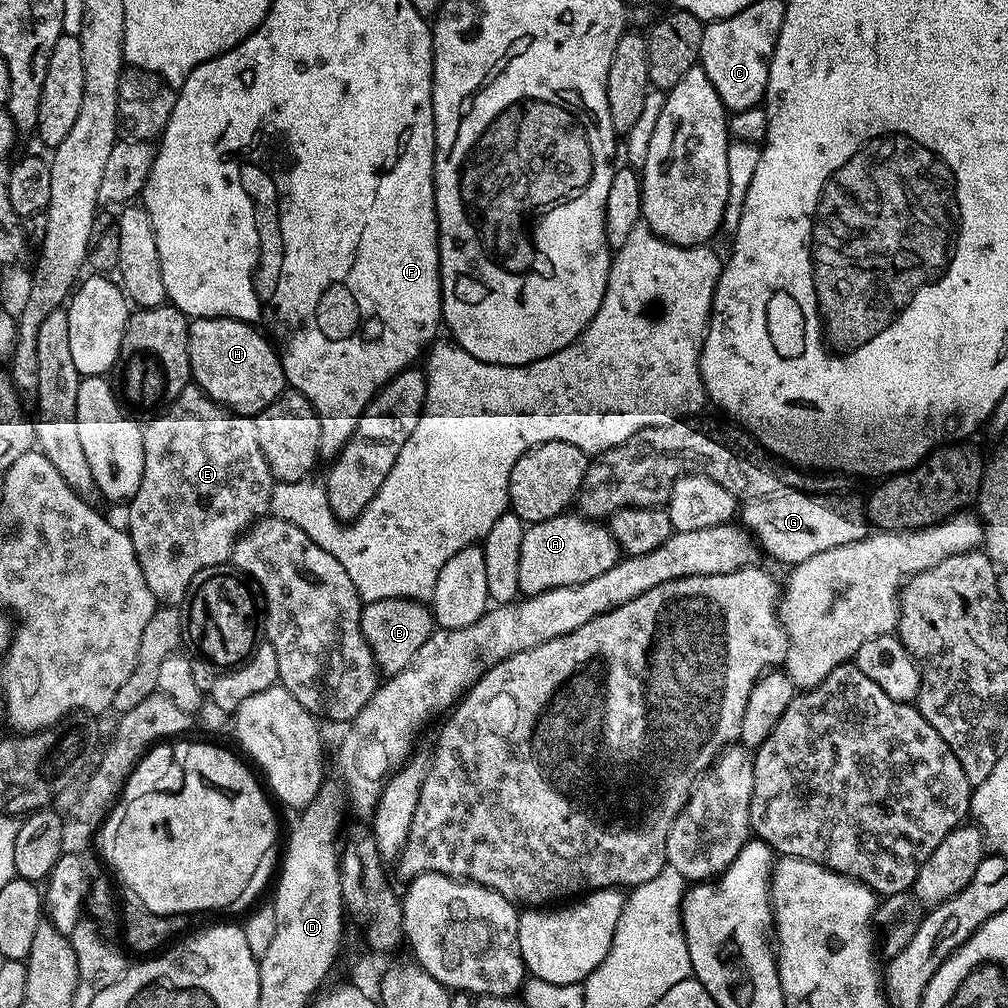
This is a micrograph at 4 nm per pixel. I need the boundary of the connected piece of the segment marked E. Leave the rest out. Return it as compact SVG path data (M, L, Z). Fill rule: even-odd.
M194 382L188 383L178 398L153 416L156 417L142 428L142 482L126 504L126 531L130 542L134 542L142 578L146 578L146 586L150 586L150 594L154 594L157 605L180 606L185 603L194 574L206 570L206 566L229 563L236 539L257 520L269 515L274 481L266 458L262 458L262 446L258 446L255 419L239 416L237 412L214 403Z

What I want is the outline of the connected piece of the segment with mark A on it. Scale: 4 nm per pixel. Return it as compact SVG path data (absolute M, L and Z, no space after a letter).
M572 512L560 513L525 529L522 554L518 554L518 586L524 596L533 596L546 590L589 582L610 570L621 556L616 539L603 523Z

